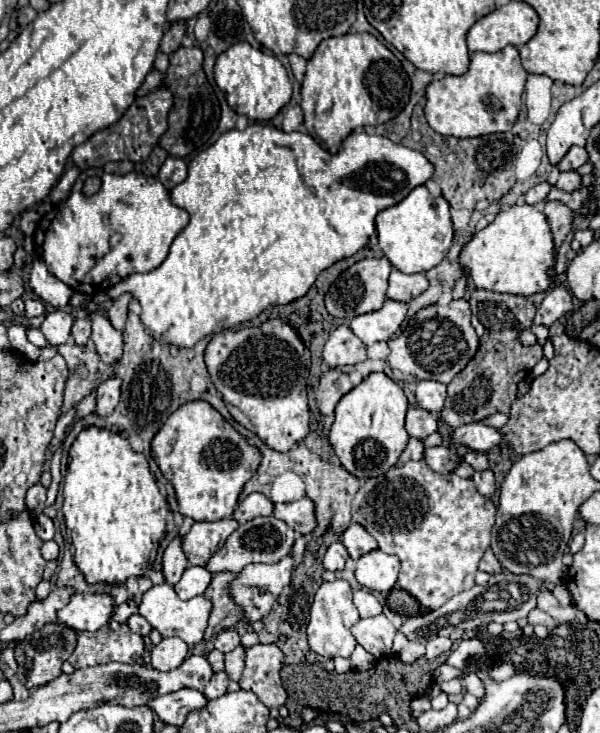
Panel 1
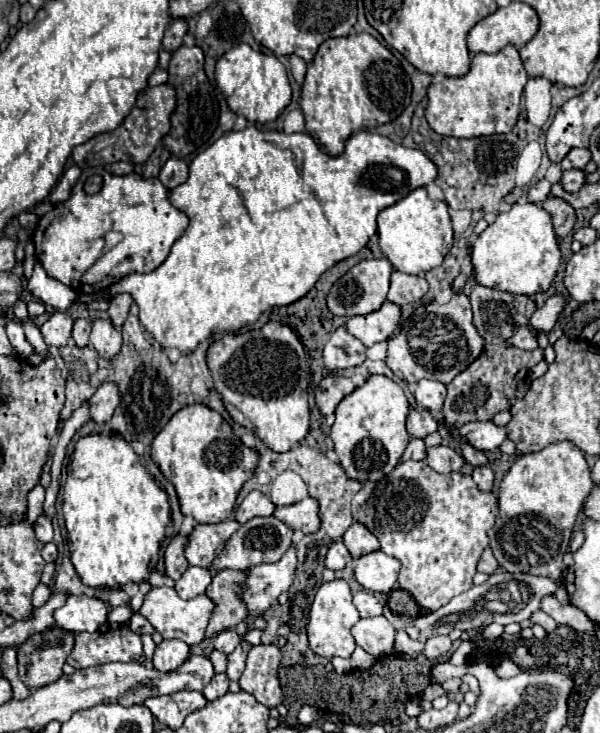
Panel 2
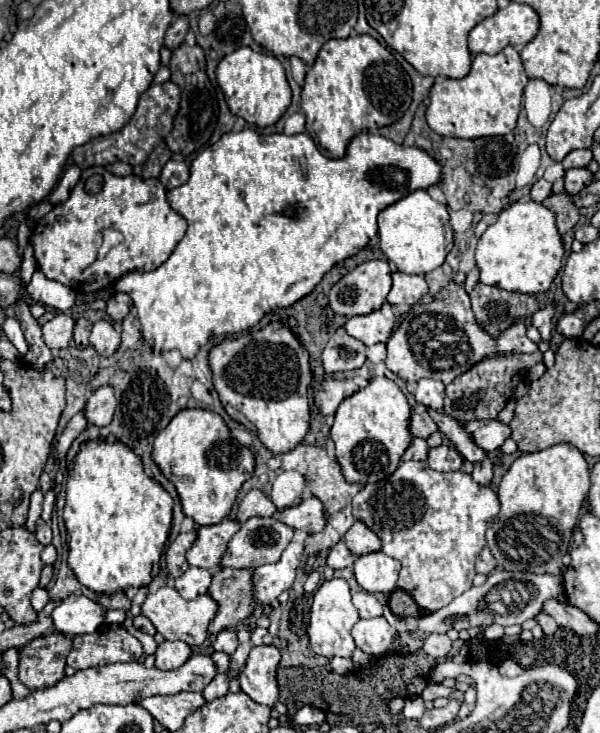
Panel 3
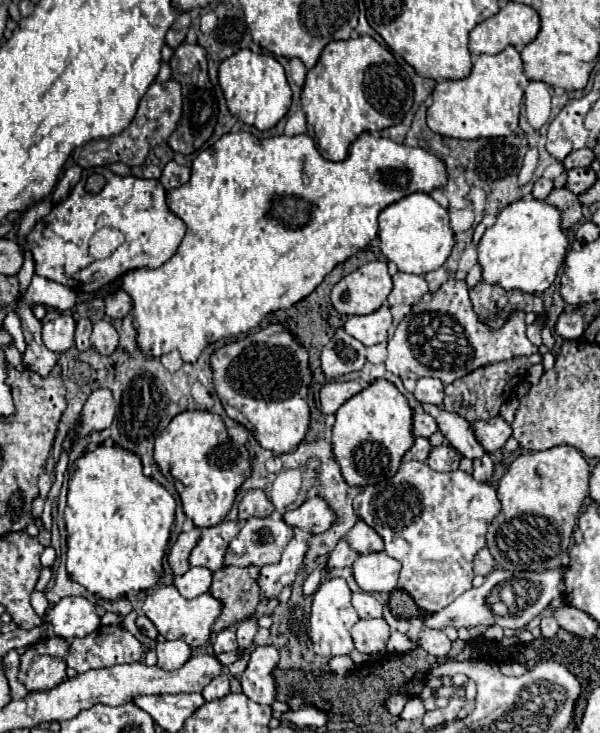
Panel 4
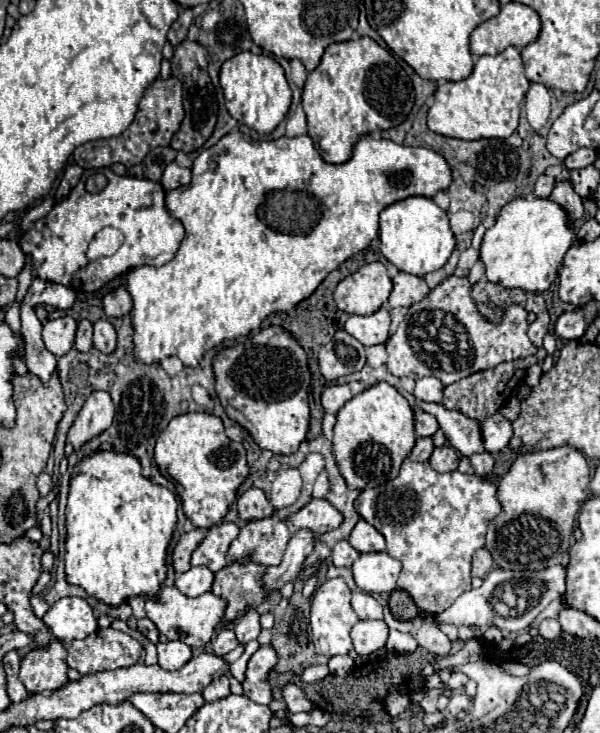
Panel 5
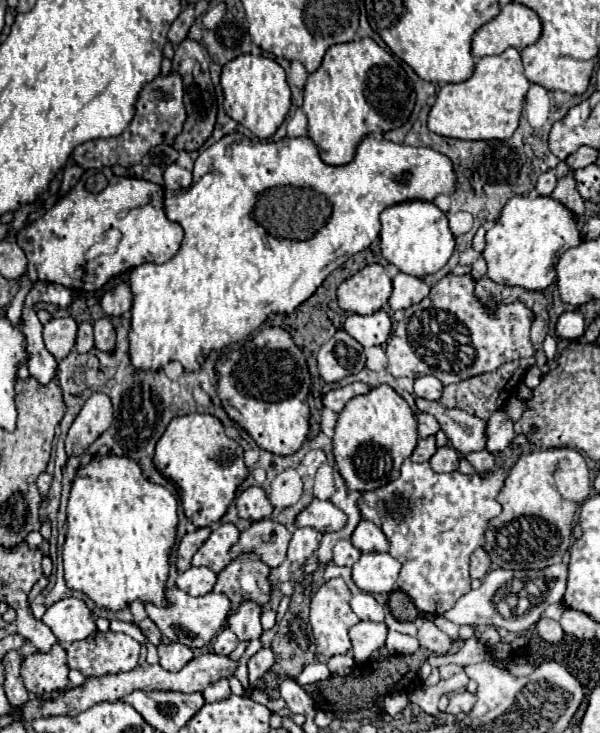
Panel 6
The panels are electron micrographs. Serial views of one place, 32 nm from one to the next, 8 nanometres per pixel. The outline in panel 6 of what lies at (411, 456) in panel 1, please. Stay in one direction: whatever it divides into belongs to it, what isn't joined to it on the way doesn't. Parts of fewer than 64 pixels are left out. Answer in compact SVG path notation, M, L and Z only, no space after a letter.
M428 436L428 438L424 438L424 440L418 442L418 446L416 446L414 454L412 454L412 460L414 462L428 462L434 456L436 450L438 450L436 448L436 438Z

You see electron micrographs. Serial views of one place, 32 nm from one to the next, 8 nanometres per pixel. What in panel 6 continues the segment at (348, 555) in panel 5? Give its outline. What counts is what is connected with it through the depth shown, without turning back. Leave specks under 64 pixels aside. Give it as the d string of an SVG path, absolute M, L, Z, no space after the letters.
M340 540L334 546L334 564L338 566L352 566L360 556L362 552L350 540Z

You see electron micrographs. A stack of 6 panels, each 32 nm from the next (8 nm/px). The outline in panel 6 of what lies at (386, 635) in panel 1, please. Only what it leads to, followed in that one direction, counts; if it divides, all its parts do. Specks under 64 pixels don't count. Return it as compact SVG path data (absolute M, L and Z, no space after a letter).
M358 622L350 630L350 640L352 640L352 652L356 662L364 662L372 656L374 650L378 650L384 640L386 640L386 624L376 624L376 622Z

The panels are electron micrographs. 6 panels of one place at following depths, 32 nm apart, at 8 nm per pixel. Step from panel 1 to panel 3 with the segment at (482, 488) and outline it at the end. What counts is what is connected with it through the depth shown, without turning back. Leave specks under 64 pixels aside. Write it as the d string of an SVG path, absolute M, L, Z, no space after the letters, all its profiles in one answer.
M484 458L482 462L476 462L474 464L472 478L478 484L482 484L482 486L488 486L490 484L490 480L492 480L492 462L490 462L490 458Z

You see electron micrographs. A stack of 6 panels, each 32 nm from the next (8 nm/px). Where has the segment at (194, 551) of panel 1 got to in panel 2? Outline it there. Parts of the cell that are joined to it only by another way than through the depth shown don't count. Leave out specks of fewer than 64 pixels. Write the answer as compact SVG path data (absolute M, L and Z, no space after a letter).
M224 520L218 524L198 524L186 546L186 560L192 566L212 568L216 556L224 550L228 538L240 528L236 520Z

